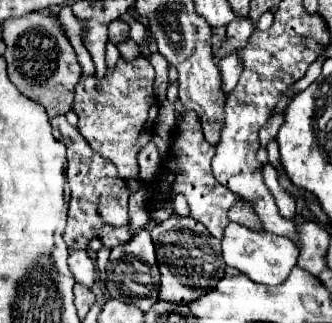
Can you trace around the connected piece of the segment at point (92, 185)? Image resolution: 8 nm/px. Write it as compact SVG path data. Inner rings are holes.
M57 116L51 120L53 136L67 146L67 182L71 186L71 202L69 202L69 220L65 228L65 242L71 250L85 250L91 240L99 238L101 228L105 226L129 226L127 214L127 186L119 180L115 164L101 158L91 150L87 140L79 134L75 126L67 122L65 116Z

